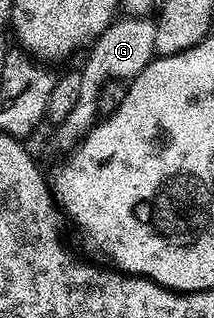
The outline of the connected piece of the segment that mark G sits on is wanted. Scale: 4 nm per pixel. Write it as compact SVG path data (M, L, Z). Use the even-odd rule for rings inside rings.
M122 17L111 23L104 33L94 40L89 48L90 56L82 67L82 76L78 79L78 96L70 107L70 112L62 119L58 127L58 143L65 149L73 148L82 142L93 129L99 118L100 104L98 93L102 86L111 83L113 79L133 81L141 71L156 57L157 22L153 18Z

